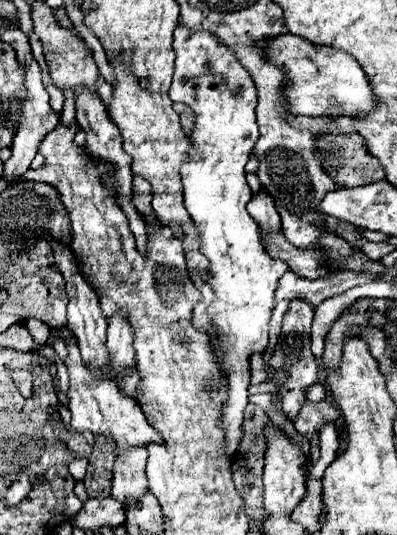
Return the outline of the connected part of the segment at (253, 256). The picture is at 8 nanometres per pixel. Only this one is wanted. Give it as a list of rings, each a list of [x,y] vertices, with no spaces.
[[[179,24],[175,28],[175,74],[173,84],[169,90],[169,98],[173,102],[183,102],[191,106],[195,112],[195,130],[191,134],[193,140],[193,152],[189,156],[189,162],[181,168],[183,178],[183,194],[185,194],[185,208],[189,210],[199,234],[201,234],[201,252],[209,258],[211,266],[207,274],[203,276],[205,282],[211,284],[215,292],[215,300],[209,306],[209,314],[217,326],[217,340],[219,348],[223,350],[223,362],[225,372],[229,374],[229,400],[223,410],[223,428],[227,434],[227,452],[229,456],[235,454],[241,438],[241,422],[243,422],[243,410],[247,406],[247,386],[249,386],[249,354],[263,352],[267,346],[269,336],[269,318],[271,310],[275,306],[273,292],[277,288],[277,280],[287,270],[287,264],[273,260],[267,250],[261,244],[259,226],[245,210],[247,202],[251,200],[251,188],[245,180],[243,166],[249,160],[249,154],[259,138],[257,122],[255,122],[255,106],[257,106],[257,88],[251,80],[251,74],[241,66],[237,60],[237,54],[233,48],[223,46],[217,36],[211,36],[211,32],[191,32],[187,26]]]

